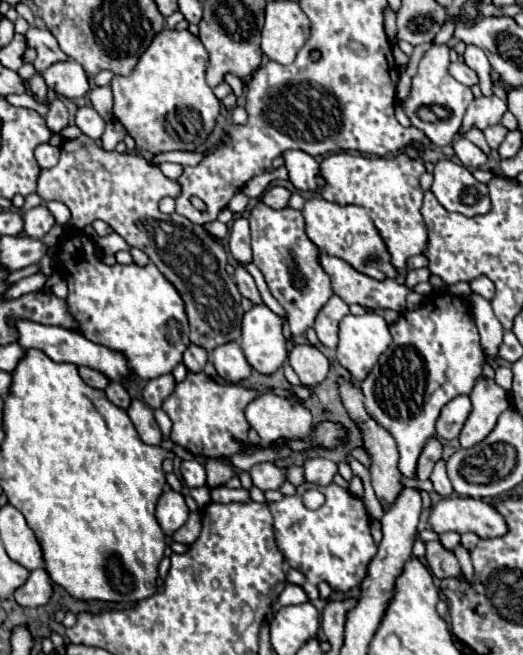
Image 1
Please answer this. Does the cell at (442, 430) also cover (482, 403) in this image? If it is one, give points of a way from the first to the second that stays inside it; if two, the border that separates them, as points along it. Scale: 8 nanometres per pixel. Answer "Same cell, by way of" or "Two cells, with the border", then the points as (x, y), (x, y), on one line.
Two cells, with the border (458, 439), (461, 429), (465, 426), (465, 421), (469, 418), (469, 413), (471, 413), (472, 409), (469, 394)

